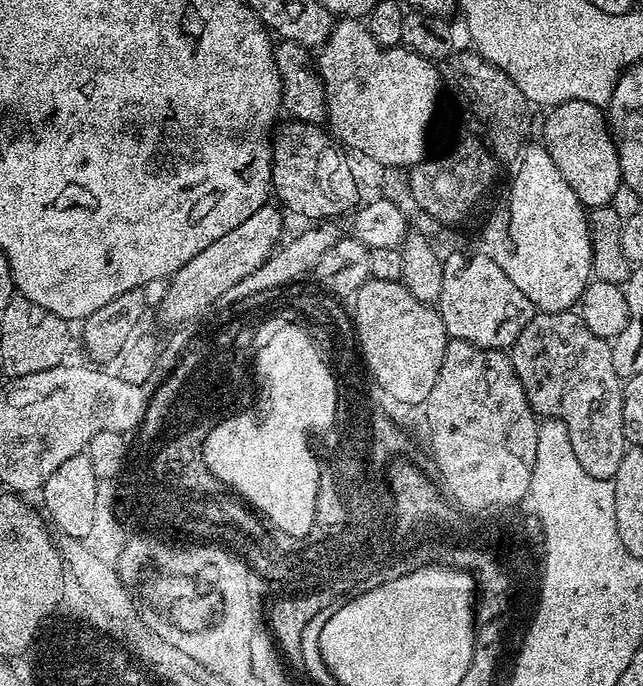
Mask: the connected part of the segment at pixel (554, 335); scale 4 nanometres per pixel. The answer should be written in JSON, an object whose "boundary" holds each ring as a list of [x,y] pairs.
{"boundary":[[[537,311],[513,342],[510,355],[514,370],[518,374],[518,382],[522,382],[522,390],[526,390],[526,398],[537,417],[563,422],[570,434],[570,446],[574,446],[574,454],[578,462],[582,462],[582,470],[599,480],[612,480],[618,470],[618,462],[622,462],[624,457],[626,441],[622,422],[624,390],[622,378],[614,370],[611,343],[594,334],[594,330],[586,326],[579,311]]]}

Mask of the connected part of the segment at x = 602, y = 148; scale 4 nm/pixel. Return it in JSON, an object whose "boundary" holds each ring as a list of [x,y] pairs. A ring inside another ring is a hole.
{"boundary":[[[562,102],[551,109],[544,120],[542,146],[558,166],[558,174],[566,178],[566,186],[578,194],[585,209],[607,208],[616,191],[621,191],[620,160],[608,127],[606,112],[601,105],[590,102]]]}

